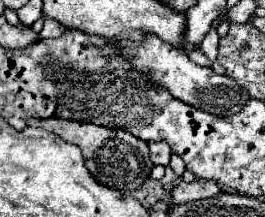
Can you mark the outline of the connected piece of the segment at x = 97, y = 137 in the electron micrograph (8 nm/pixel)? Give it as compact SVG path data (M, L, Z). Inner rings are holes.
M31 118L31 120L27 120L27 126L43 128L47 132L61 136L69 144L77 144L83 152L85 166L91 172L91 176L107 188L129 194L129 192L141 188L141 184L149 178L149 172L153 168L153 164L149 160L147 142L131 136L125 130L113 130L113 128L105 128L105 126L97 126L97 124L83 124L83 122L75 122L75 120L55 120L55 118L47 118L47 120Z

